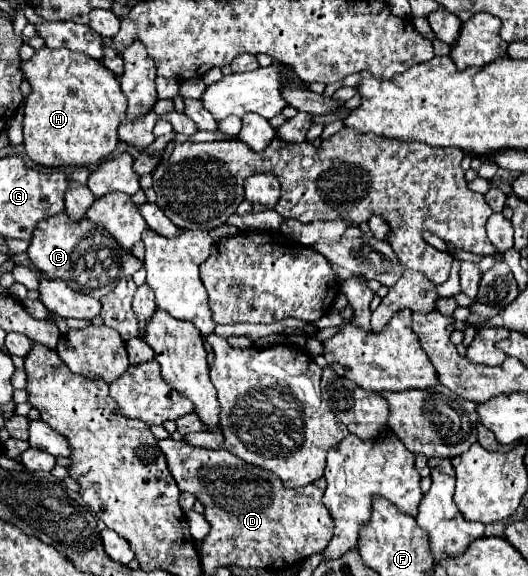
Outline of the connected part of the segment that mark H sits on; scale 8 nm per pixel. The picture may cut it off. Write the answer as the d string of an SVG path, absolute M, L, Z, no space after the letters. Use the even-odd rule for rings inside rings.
M39 49L29 61L21 63L21 69L31 83L31 95L25 101L25 117L23 117L23 145L27 155L43 167L87 167L97 165L107 159L117 149L117 127L125 121L127 99L121 93L119 81L113 71L103 67L101 61L91 59L83 53L67 51L67 49Z

